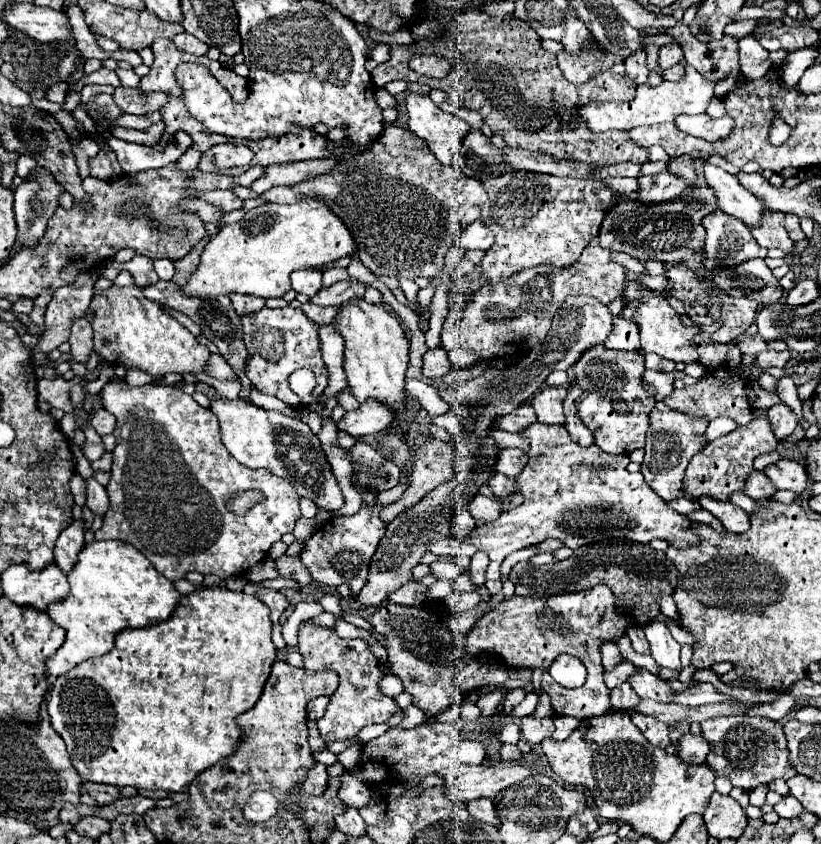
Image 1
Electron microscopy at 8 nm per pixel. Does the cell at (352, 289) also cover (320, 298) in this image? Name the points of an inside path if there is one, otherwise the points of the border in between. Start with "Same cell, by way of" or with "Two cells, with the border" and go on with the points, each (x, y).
Same cell, by way of (336, 299)

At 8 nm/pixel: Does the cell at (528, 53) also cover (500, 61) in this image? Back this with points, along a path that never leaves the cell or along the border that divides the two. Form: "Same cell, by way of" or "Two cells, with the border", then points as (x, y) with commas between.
Same cell, by way of (514, 55)

